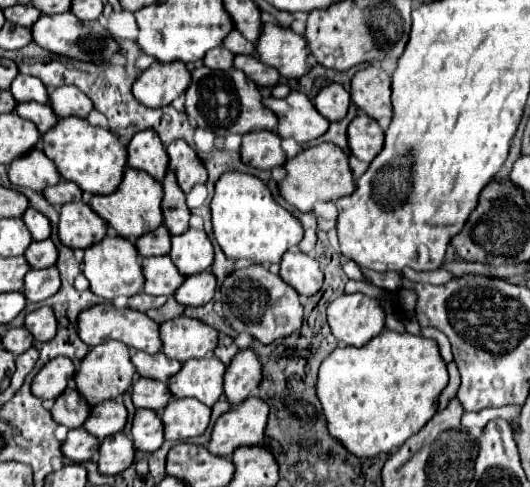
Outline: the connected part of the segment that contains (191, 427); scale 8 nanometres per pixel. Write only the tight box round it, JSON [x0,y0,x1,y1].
[160,399,210,441]

